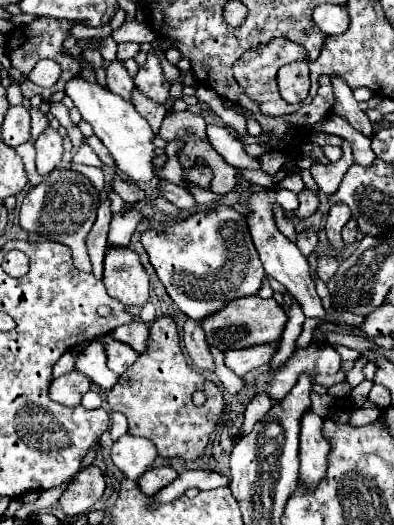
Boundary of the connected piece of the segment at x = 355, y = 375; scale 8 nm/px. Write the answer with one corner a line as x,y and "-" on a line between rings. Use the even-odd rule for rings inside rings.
358,358
358,362
356,362
356,366
348,372
348,376
346,376
346,382
350,384
350,388
356,388
362,380
364,380
364,374
362,374
362,366
366,364
366,358

